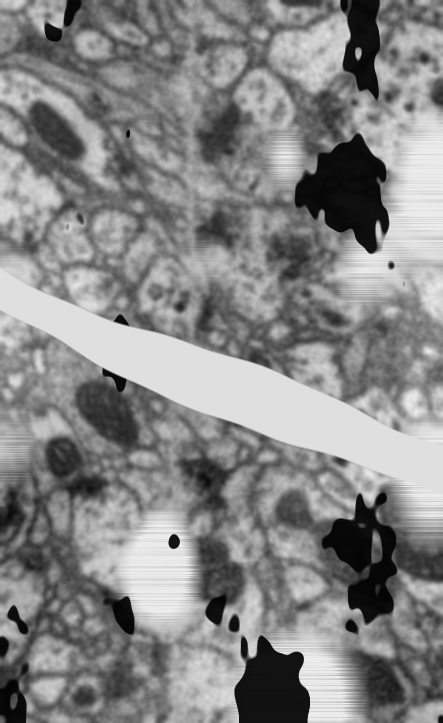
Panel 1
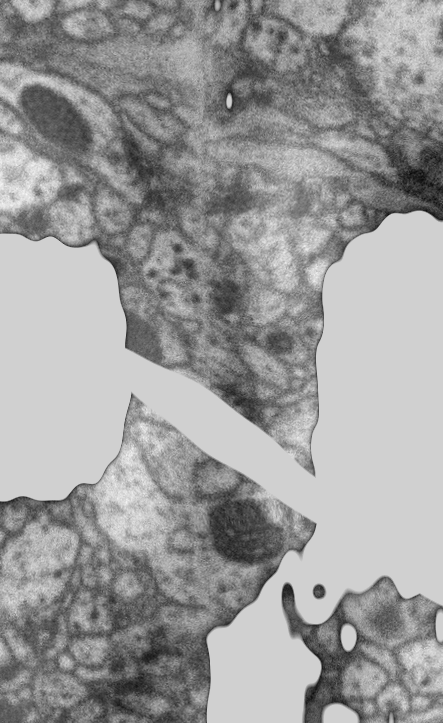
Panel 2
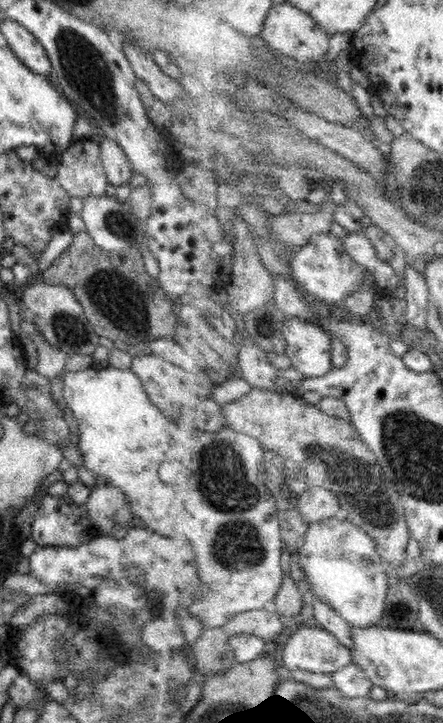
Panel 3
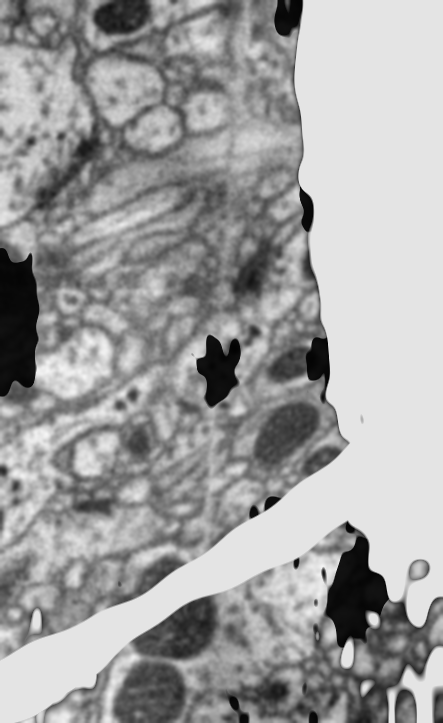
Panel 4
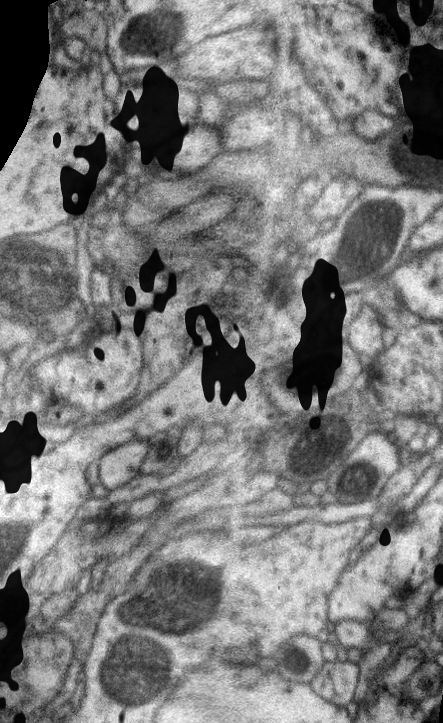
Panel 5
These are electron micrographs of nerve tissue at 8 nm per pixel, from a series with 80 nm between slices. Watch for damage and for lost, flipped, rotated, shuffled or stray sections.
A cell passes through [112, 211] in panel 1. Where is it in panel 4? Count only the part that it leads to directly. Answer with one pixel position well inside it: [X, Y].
[313, 306]

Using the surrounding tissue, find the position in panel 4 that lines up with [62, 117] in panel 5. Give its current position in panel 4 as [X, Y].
[24, 100]

